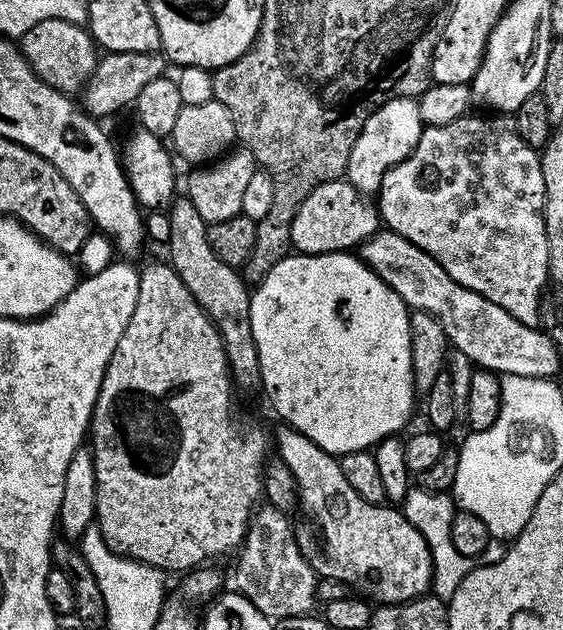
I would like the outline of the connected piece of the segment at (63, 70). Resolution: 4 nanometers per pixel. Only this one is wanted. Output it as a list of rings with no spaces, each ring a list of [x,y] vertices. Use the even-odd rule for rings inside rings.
[[[51,19],[38,21],[18,41],[20,51],[28,58],[34,73],[46,85],[65,93],[80,93],[94,73],[98,62],[98,44],[81,24]],[[76,91],[76,92],[72,92]]]

